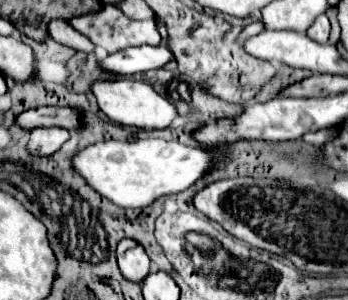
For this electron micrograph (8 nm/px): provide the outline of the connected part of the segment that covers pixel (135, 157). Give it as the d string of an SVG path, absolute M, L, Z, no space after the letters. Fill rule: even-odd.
M105 140L105 142L97 142L75 152L75 156L71 158L71 166L97 194L101 194L103 198L107 198L119 208L133 210L133 208L145 208L161 196L177 194L189 188L213 166L217 166L219 160L221 160L219 154L183 146L179 142Z

